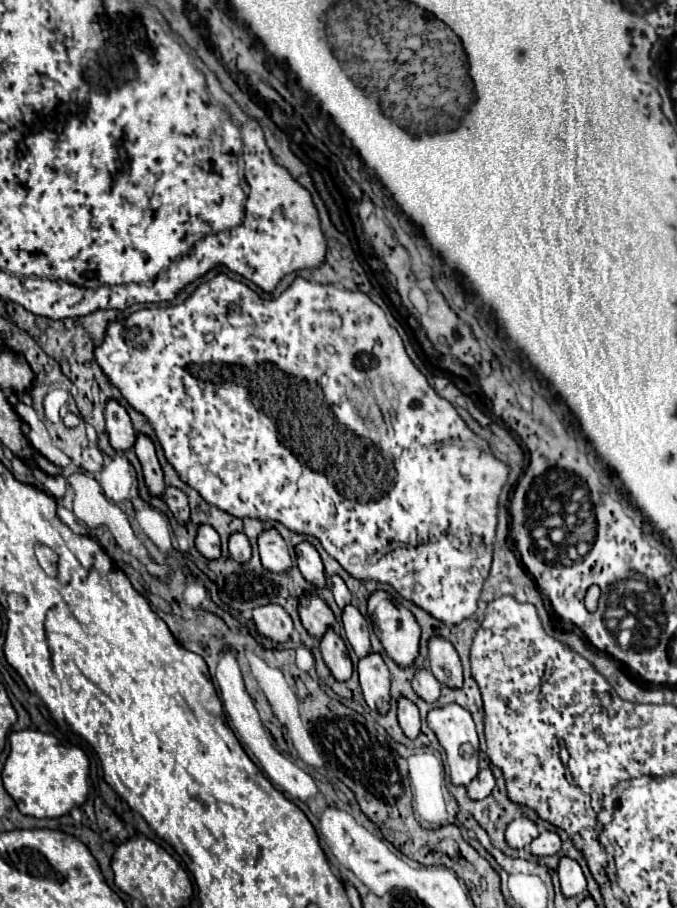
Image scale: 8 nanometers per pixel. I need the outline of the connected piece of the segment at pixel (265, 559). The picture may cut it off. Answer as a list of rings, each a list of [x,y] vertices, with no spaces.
[[[274,528],[260,534],[258,546],[260,546],[260,560],[266,570],[288,572],[294,566],[290,554],[288,554],[286,542],[282,540],[282,536]]]

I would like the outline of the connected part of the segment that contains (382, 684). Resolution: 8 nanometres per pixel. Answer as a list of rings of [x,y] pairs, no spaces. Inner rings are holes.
[[[368,654],[358,662],[364,700],[372,710],[386,714],[390,710],[390,672],[380,654]]]

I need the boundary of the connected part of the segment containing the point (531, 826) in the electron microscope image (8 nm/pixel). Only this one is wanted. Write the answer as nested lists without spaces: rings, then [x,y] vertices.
[[[518,816],[508,828],[506,828],[506,844],[510,848],[526,848],[530,846],[530,842],[538,836],[538,828],[532,820],[528,820],[526,816]]]

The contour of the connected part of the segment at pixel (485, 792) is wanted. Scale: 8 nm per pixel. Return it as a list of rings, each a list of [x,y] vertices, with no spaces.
[[[480,770],[476,780],[472,780],[472,784],[468,784],[468,796],[472,800],[484,800],[494,790],[494,784],[496,784],[496,780],[494,780],[492,772],[490,770]]]

